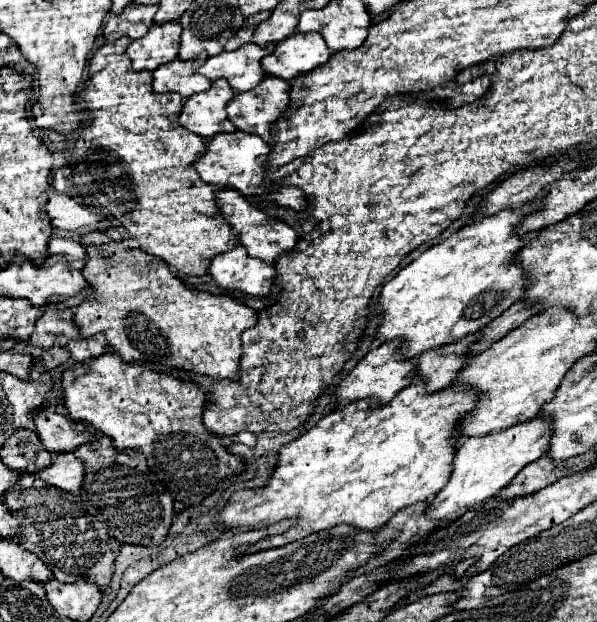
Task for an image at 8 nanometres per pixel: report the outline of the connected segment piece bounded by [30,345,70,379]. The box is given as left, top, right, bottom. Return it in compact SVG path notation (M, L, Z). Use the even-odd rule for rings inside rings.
M52 345L50 349L42 351L42 357L40 359L34 359L32 361L32 367L30 367L30 377L32 379L38 379L40 373L44 373L44 369L54 369L58 365L62 365L64 361L68 361L68 351L64 347L58 347L58 345Z

